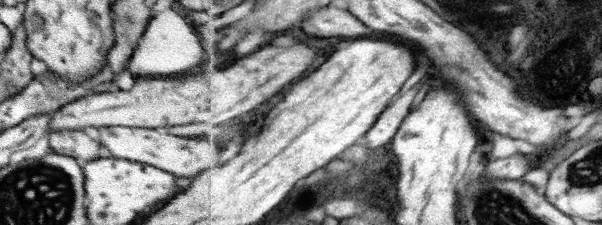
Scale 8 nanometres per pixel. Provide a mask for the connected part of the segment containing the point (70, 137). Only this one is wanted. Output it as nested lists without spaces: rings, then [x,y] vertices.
[[[61,130],[48,133],[48,145],[52,153],[84,161],[97,159],[100,144],[81,130]]]

